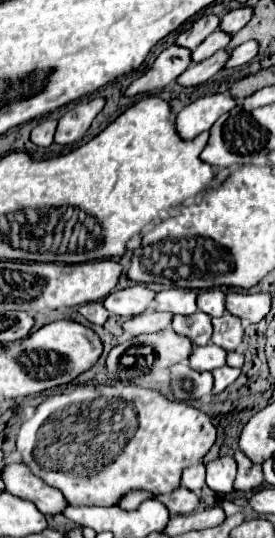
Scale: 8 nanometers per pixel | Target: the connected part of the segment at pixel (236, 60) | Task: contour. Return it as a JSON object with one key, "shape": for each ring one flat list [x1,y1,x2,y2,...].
{"shape":[[244,42,244,44,240,44,238,48,232,50,232,56,230,56,226,68,242,66,242,64,250,62,256,54,258,54,258,42]]}

